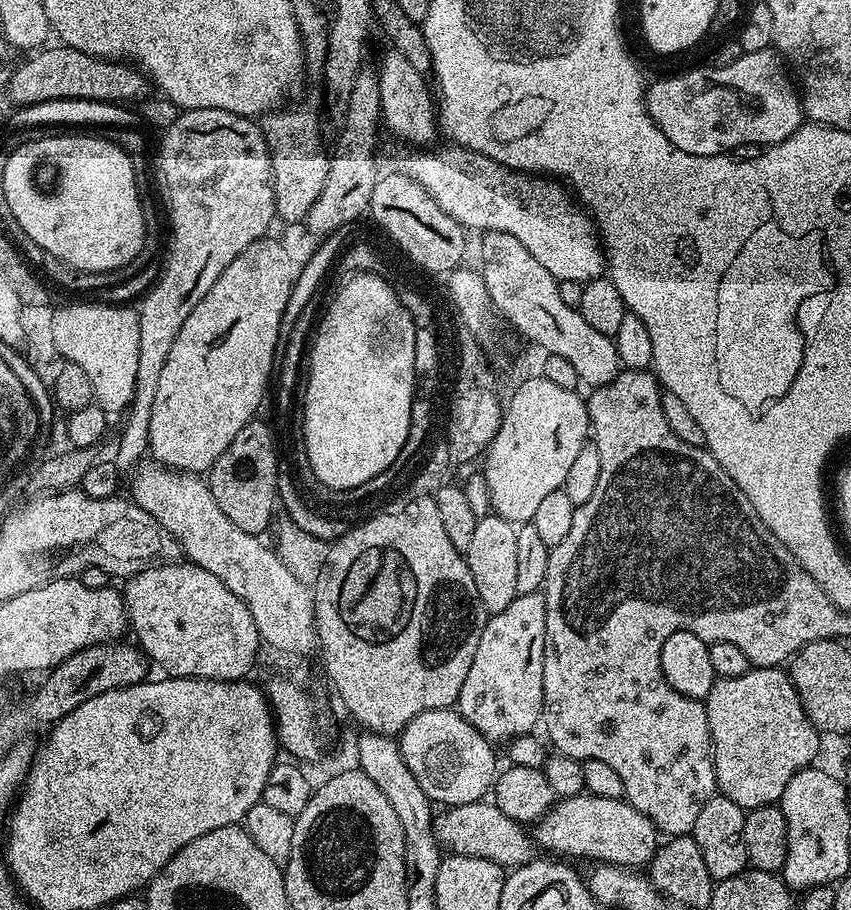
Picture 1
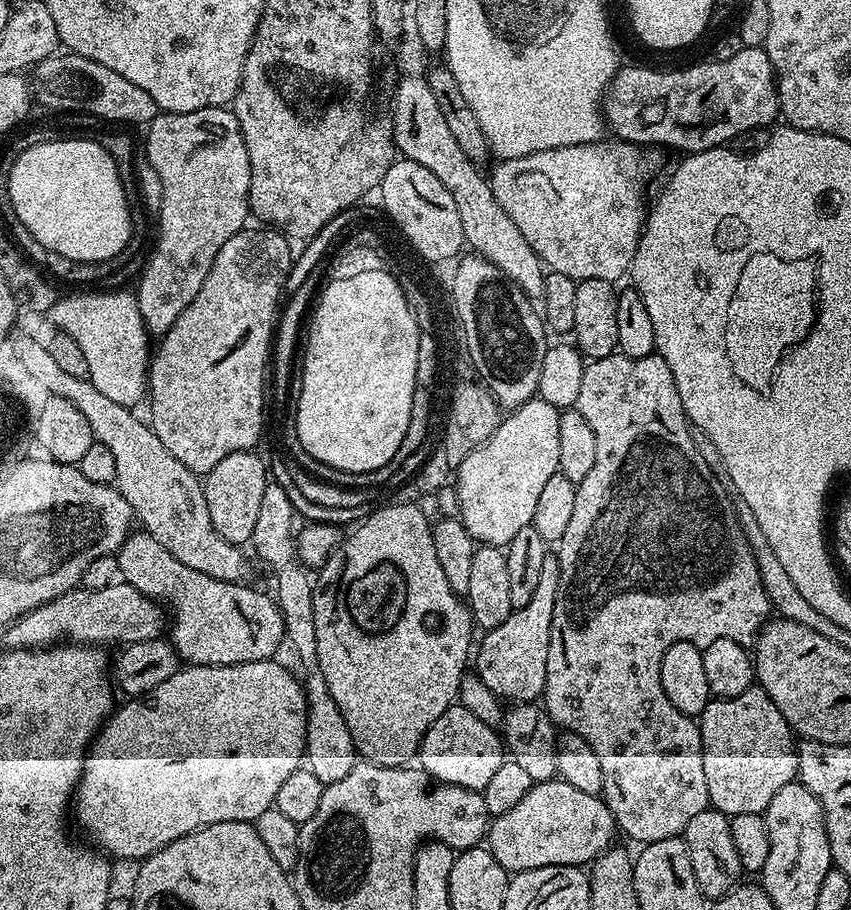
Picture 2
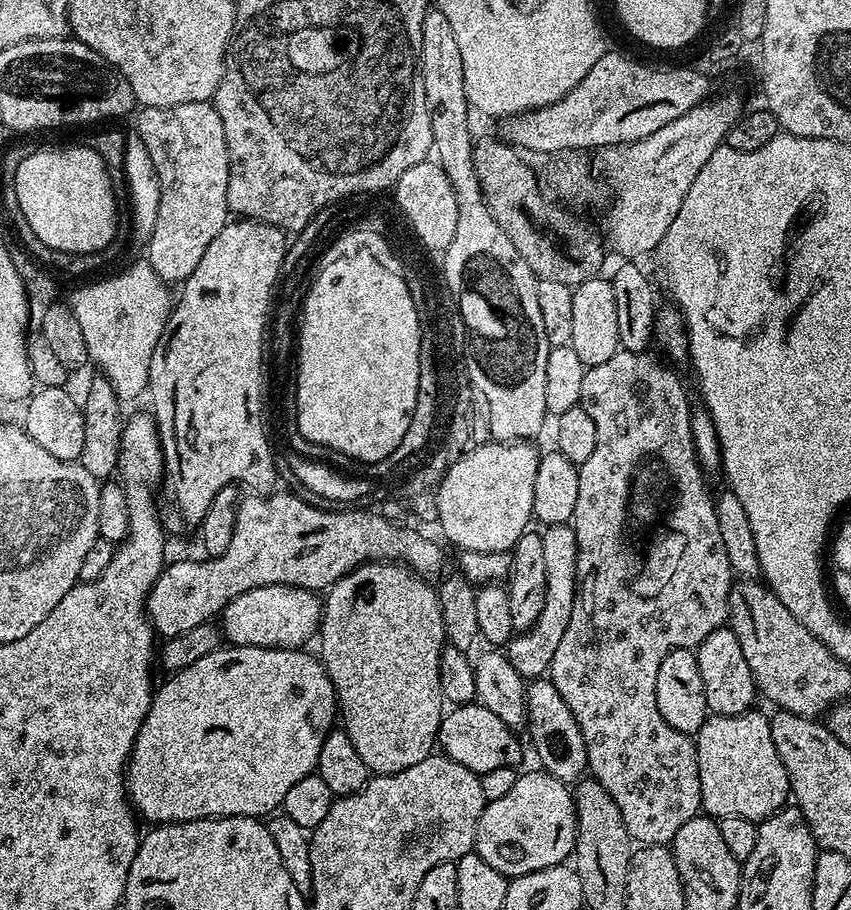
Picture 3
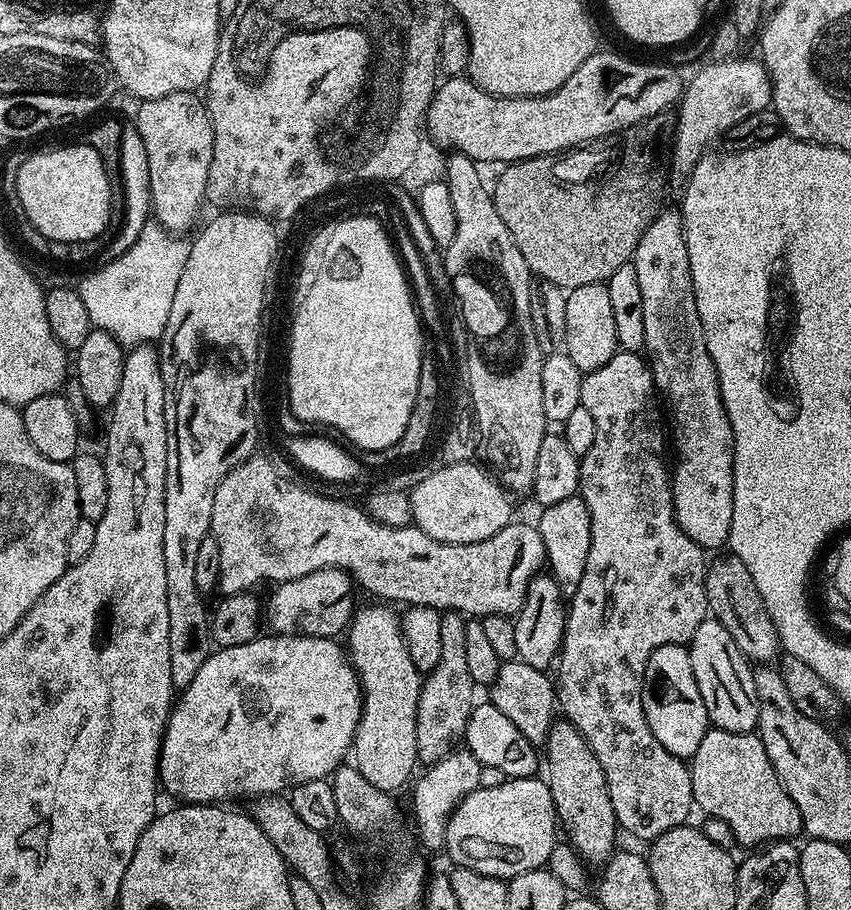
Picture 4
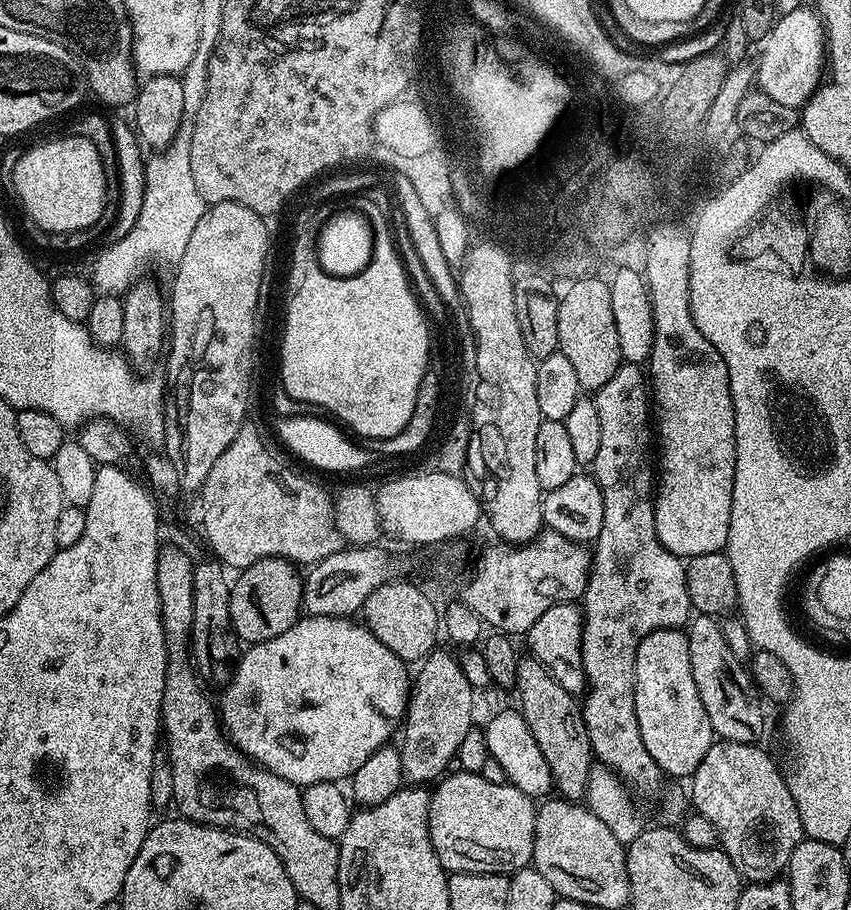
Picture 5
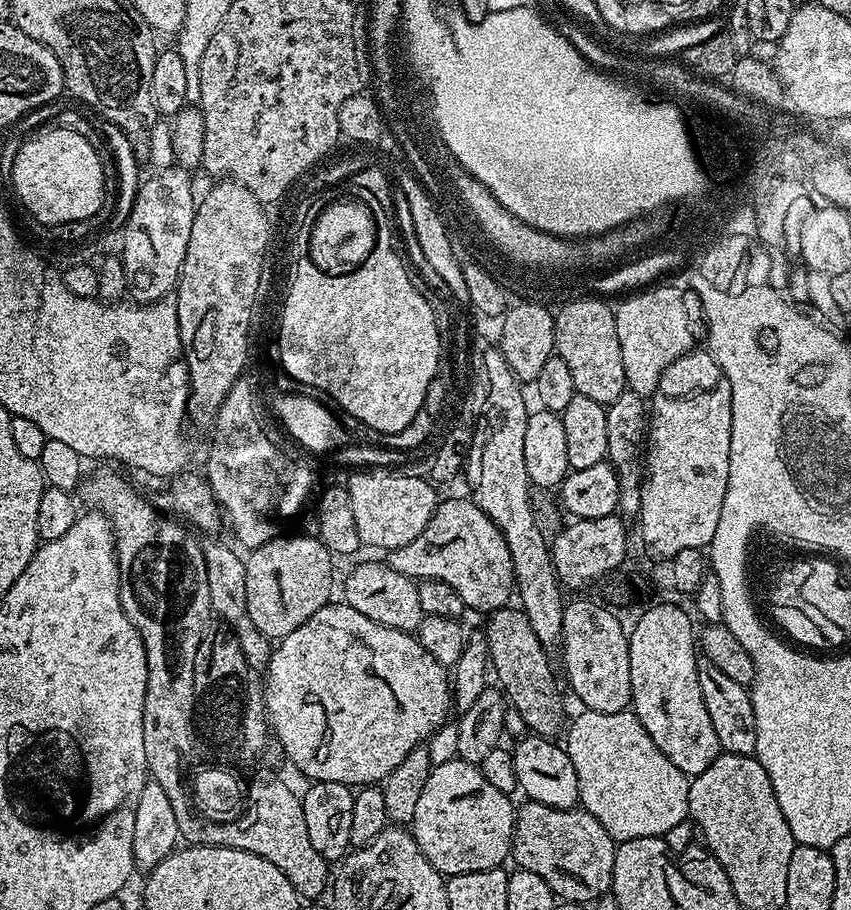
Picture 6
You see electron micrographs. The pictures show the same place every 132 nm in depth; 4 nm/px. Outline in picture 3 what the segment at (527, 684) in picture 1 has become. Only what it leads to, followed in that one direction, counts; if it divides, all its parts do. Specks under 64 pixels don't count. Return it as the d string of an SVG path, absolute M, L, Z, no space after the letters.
M571 523L550 524L540 532L542 538L542 555L546 562L546 606L542 614L538 614L538 622L530 626L530 630L513 635L506 645L506 654L518 670L518 674L525 678L540 678L551 669L552 659L558 650L558 645L562 643L562 638L566 634L566 626L570 626L570 614L574 614L574 598L576 597L576 567L578 566L578 538Z

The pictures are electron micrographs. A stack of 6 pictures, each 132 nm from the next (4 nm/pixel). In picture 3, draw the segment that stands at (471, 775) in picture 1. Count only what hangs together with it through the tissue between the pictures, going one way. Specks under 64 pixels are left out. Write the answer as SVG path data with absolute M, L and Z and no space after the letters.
M475 702L453 707L440 723L438 748L443 755L454 762L462 762L466 770L482 773L499 768L516 768L524 756L524 748L520 745L517 733L502 718L497 718L486 706Z

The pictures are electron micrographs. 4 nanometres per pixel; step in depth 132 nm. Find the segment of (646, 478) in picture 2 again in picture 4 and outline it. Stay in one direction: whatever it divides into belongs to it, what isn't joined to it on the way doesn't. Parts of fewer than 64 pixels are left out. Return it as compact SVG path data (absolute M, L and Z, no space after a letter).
M617 350L606 362L606 366L598 366L598 370L587 373L582 382L581 408L590 410L594 418L594 446L585 456L580 457L580 490L579 495L586 502L590 510L590 554L586 558L586 570L582 578L576 584L570 596L570 603L566 608L566 619L564 622L564 640L560 643L558 653L558 668L560 664L560 680L556 684L556 695L558 697L558 708L563 719L576 725L577 730L584 735L590 750L594 750L594 758L602 762L602 774L606 774L606 790L610 790L610 806L614 806L617 825L624 828L632 836L640 840L651 842L656 840L666 830L679 828L685 823L684 820L691 812L694 812L694 801L692 798L692 769L685 761L678 759L650 730L650 722L646 722L646 710L642 706L644 697L644 675L646 674L646 662L650 662L650 654L658 650L658 646L667 644L687 645L692 639L694 630L709 615L708 599L706 598L706 574L708 573L709 561L704 560L705 549L695 544L689 536L682 531L676 521L674 506L672 505L672 478L669 465L664 465L664 436L666 440L666 424L660 421L660 408L656 405L658 393L656 383L652 377L652 369L645 357L640 352L625 352Z

